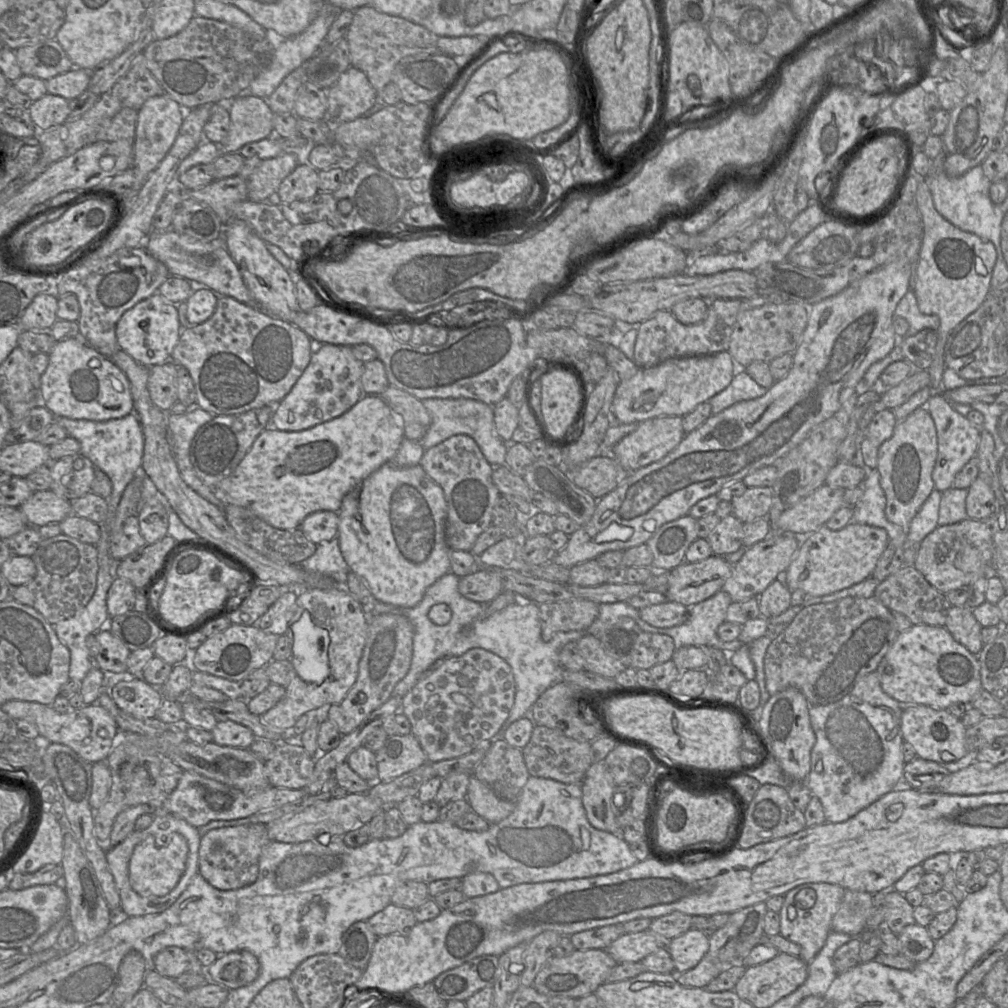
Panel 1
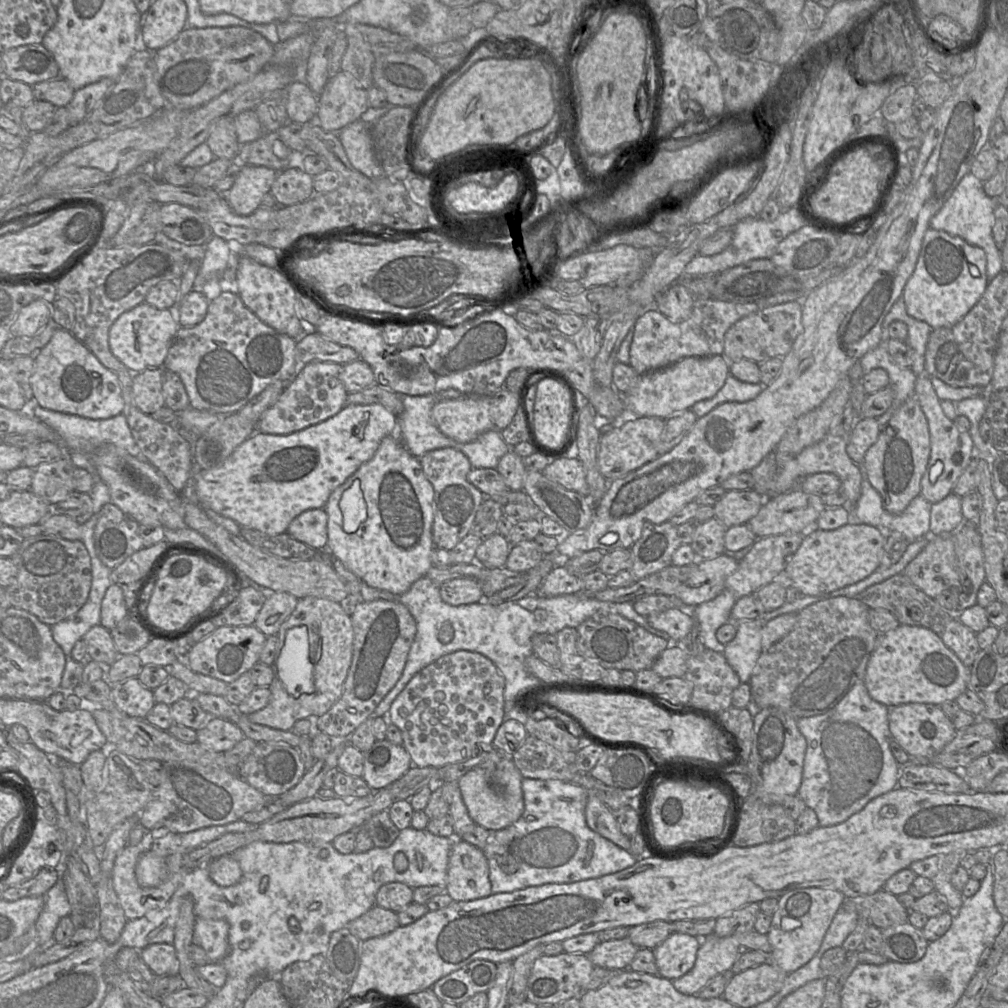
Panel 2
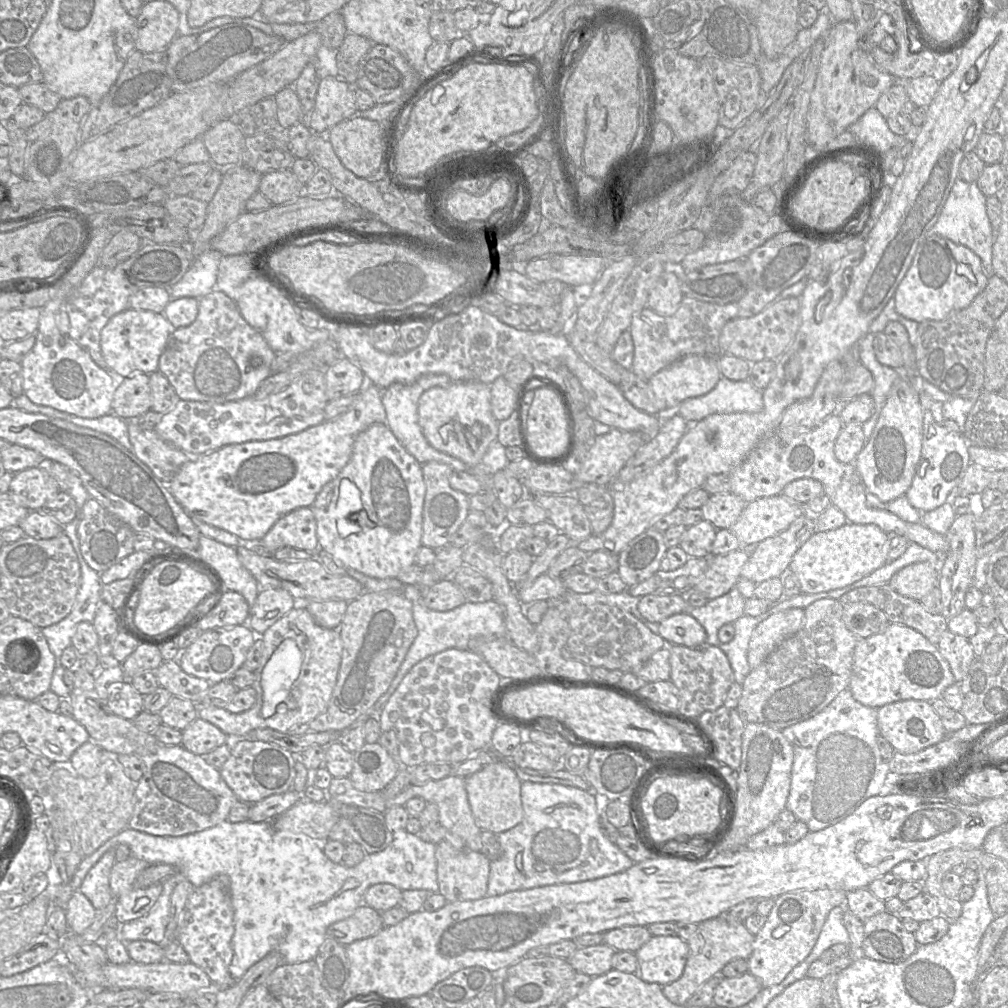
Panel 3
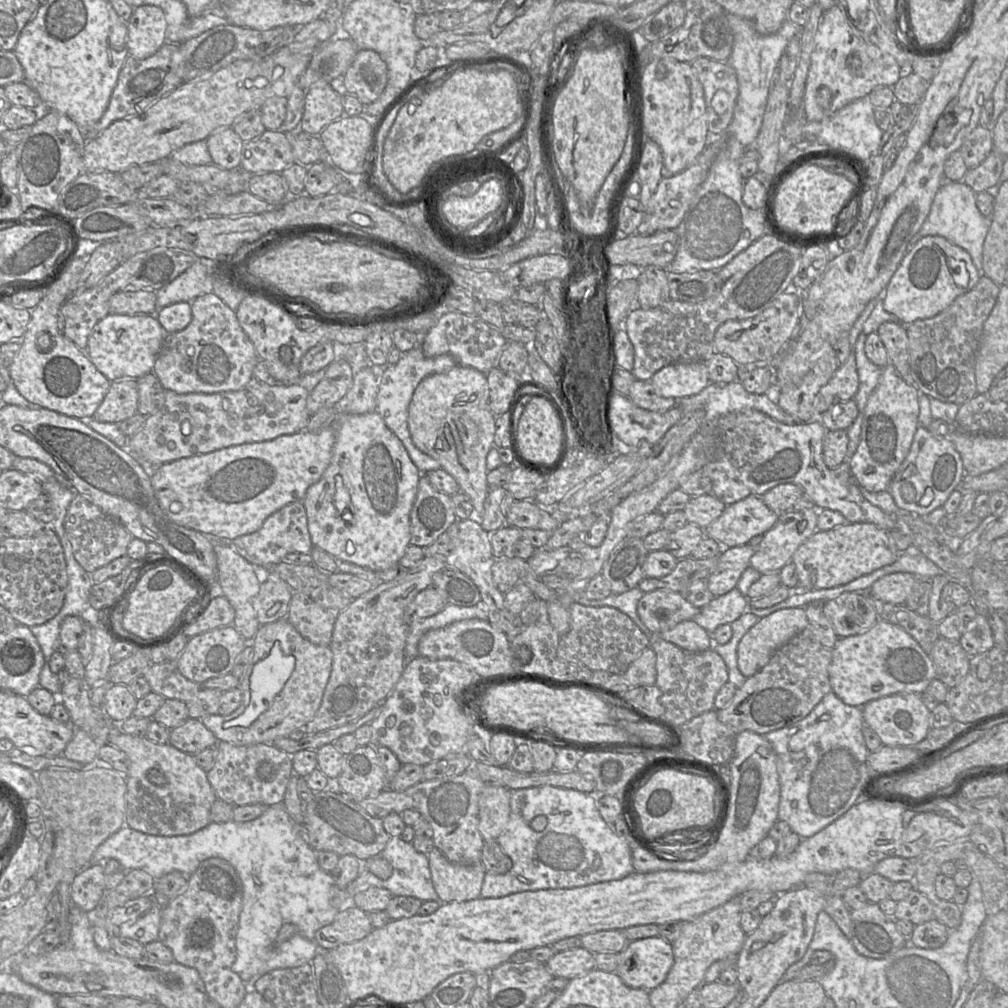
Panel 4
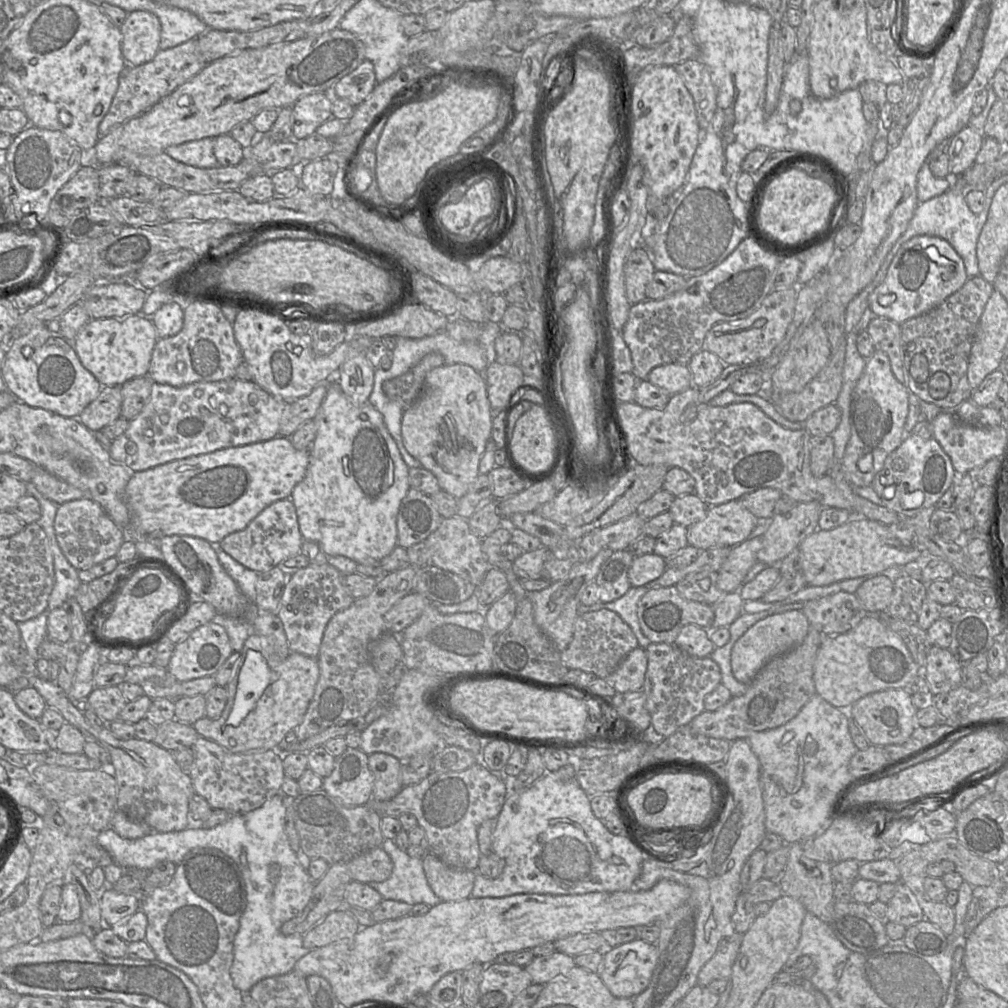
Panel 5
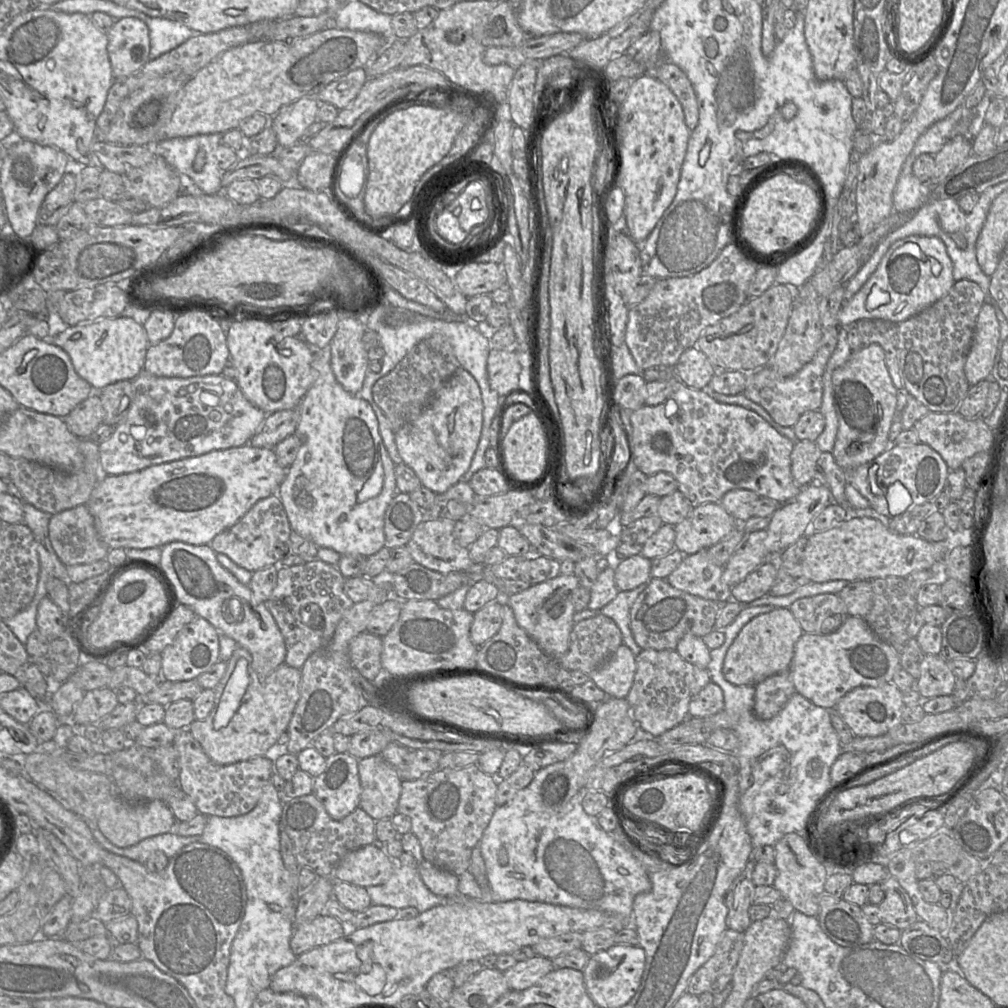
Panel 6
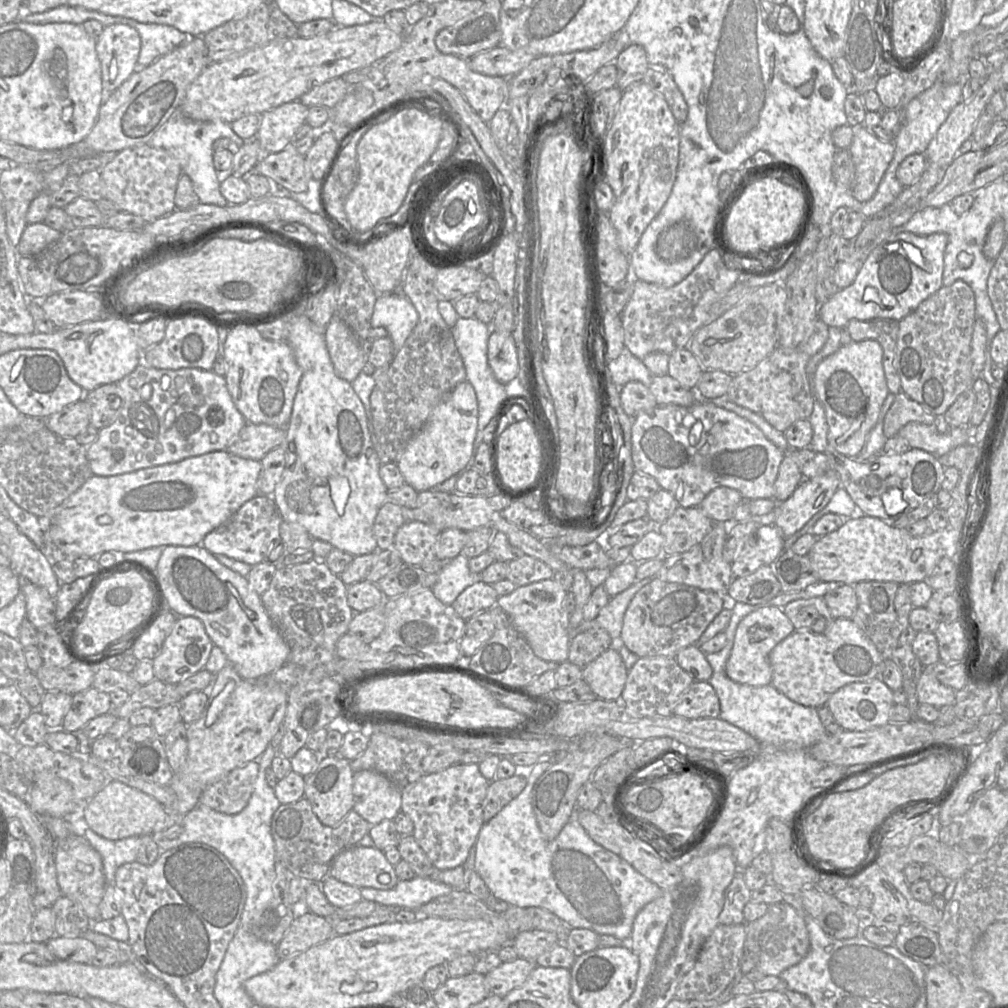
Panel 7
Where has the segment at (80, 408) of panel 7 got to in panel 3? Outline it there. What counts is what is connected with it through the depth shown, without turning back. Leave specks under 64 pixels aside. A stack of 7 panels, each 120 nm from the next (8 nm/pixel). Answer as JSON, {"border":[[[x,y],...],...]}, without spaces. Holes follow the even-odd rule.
{"border":[[[138,372],[125,378],[119,378],[112,400],[111,413],[126,420],[136,418],[151,410],[149,375]]]}

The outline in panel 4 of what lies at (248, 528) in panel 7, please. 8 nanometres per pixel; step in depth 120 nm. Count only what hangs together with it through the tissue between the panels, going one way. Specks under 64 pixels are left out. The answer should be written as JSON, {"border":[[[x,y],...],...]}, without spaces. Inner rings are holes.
{"border":[[[295,501],[282,507],[270,515],[256,532],[237,537],[230,541],[230,545],[258,569],[267,569],[282,562],[283,558],[289,553],[309,554],[313,544],[302,501]]]}

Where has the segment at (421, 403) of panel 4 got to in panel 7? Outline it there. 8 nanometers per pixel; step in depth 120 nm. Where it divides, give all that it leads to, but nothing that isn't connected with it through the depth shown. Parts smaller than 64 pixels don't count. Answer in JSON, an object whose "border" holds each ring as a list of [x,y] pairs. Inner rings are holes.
{"border":[[[467,380],[459,383],[433,408],[423,427],[411,438],[397,466],[405,484],[417,492],[431,490],[464,469],[472,456],[478,427],[476,392]]]}

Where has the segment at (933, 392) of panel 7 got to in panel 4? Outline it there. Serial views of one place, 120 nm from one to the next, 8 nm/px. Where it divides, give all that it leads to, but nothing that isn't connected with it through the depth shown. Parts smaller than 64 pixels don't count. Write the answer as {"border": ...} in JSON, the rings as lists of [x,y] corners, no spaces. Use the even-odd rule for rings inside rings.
{"border":[[[980,276],[970,291],[958,296],[950,306],[932,318],[904,325],[909,344],[910,366],[920,394],[942,402],[961,405],[978,394],[975,362],[983,326],[999,295],[1000,286]]]}

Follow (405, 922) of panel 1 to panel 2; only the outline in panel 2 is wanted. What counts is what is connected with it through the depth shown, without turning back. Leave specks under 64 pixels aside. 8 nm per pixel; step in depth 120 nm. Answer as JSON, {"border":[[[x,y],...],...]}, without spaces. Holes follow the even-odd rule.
{"border":[[[374,905],[365,914],[346,924],[352,935],[364,941],[386,935],[399,927],[397,913]]]}

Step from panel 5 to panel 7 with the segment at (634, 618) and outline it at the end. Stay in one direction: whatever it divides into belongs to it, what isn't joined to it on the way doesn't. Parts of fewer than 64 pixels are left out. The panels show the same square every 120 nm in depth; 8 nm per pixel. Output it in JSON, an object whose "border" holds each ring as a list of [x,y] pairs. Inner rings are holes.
{"border":[[[647,577],[643,580],[636,581],[625,591],[611,597],[608,604],[600,610],[598,615],[590,621],[583,621],[578,627],[569,629],[569,645],[572,637],[592,628],[605,629],[611,639],[609,649],[617,651],[628,669],[628,671],[638,661],[639,657],[629,651],[621,639],[621,631],[625,612],[636,593],[644,586],[648,585],[654,577]]]}

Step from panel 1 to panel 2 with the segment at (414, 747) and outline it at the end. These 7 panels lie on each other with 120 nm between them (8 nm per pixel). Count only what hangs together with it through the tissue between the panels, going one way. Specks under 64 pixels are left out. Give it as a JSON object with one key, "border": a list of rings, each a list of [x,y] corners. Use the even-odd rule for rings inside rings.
{"border":[[[386,739],[376,741],[369,750],[363,752],[363,757],[362,778],[373,791],[389,787],[413,766],[411,757],[403,745],[392,744]]]}

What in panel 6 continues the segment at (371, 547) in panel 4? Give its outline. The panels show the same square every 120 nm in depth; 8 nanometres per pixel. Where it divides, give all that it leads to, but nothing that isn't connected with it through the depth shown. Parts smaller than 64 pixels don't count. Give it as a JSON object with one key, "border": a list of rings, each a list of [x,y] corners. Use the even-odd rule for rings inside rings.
{"border":[[[329,345],[313,349],[312,367],[319,372],[319,377],[299,403],[300,421],[294,434],[300,438],[301,447],[276,493],[292,531],[308,538],[318,548],[329,548],[340,555],[368,557],[384,547],[385,511],[398,492],[395,464],[384,446],[377,417],[369,402],[347,392],[337,382],[330,365]]]}

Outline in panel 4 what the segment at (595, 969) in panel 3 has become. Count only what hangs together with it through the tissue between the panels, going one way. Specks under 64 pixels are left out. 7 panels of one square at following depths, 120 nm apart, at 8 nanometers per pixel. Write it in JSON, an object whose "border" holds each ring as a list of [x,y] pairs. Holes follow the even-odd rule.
{"border":[[[583,948],[555,953],[545,965],[554,978],[571,980],[595,969],[594,953]]]}

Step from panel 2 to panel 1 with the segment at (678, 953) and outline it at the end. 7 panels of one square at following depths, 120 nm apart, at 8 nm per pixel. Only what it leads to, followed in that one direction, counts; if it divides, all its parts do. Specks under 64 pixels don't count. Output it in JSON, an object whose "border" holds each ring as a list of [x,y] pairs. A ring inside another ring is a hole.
{"border":[[[696,929],[670,940],[666,944],[674,962],[674,973],[693,969],[709,951],[709,937]]]}

